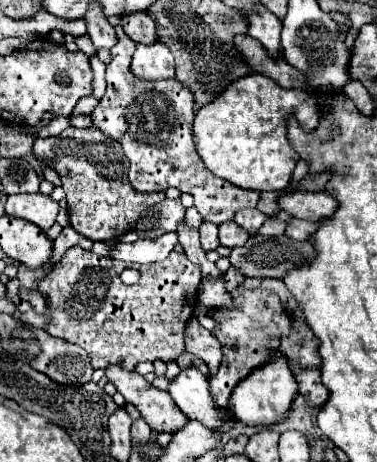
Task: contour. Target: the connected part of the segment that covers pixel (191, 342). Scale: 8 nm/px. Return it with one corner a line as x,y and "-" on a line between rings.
190,319
186,323
184,341
186,341
186,351
200,357
210,367
210,375
214,375
222,361
220,341
208,329
204,329
196,319

